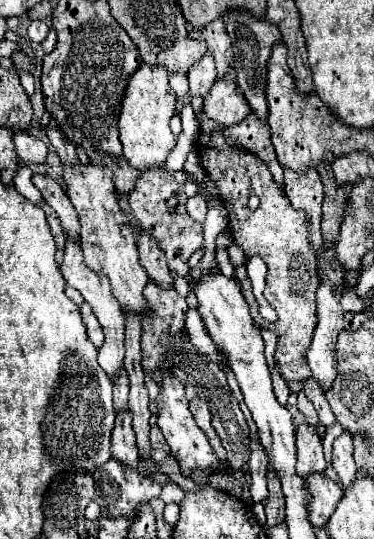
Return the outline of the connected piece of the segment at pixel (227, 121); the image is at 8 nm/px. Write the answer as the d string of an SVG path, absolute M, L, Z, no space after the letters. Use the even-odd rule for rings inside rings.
M230 67L226 77L216 79L214 87L204 97L204 111L210 119L226 127L240 123L250 113L250 105L236 85L234 67Z

